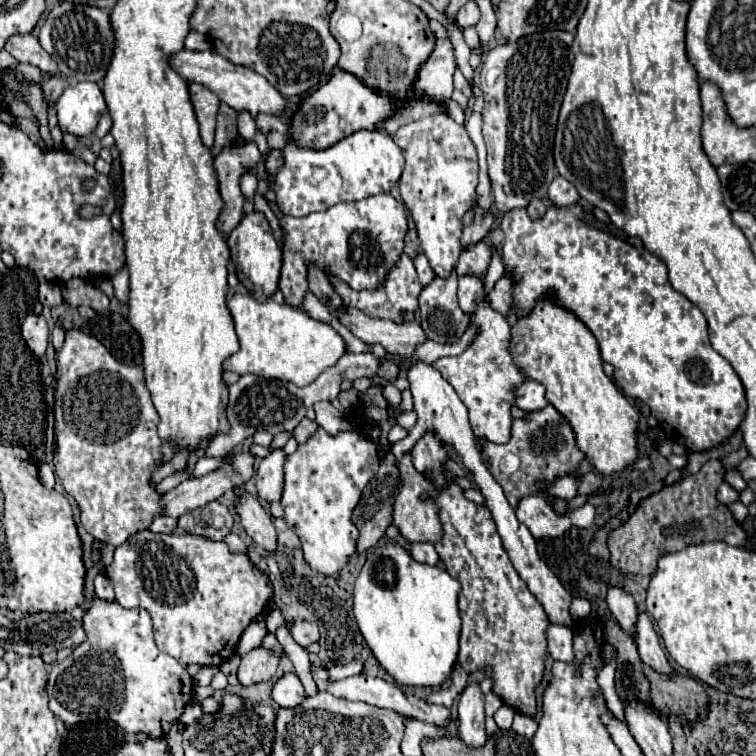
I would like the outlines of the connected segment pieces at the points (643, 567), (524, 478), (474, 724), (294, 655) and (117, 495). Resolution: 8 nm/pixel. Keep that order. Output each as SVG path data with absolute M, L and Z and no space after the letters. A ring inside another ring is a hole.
M710 459L698 473L688 475L674 485L666 485L658 493L642 499L626 523L608 533L610 565L622 573L650 577L652 571L656 571L656 559L668 551L680 551L704 541L724 541L742 547L746 543L744 529L734 521L730 509L716 499L716 489L722 481L724 467L720 459Z
M548 405L540 411L530 411L522 419L514 419L508 443L498 445L498 443L492 443L482 437L480 445L482 445L482 459L486 461L486 465L490 465L494 479L504 489L504 495L512 507L516 507L522 497L528 497L532 493L542 495L552 505L556 497L552 497L544 491L544 483L554 483L558 477L564 477L564 475L576 471L580 467L580 463L584 461L584 453L576 445L576 437L574 437L574 431L570 431L570 423L558 411L554 411L552 405ZM506 453L514 453L522 461L520 469L514 475L504 475L498 467L500 459Z
M472 681L464 687L458 701L458 723L460 739L470 747L482 747L486 743L484 733L484 693L480 691L478 681Z
M280 627L280 629L276 631L276 637L278 637L280 645L284 647L284 653L286 653L288 659L292 661L292 665L294 665L294 669L296 669L296 675L300 677L300 681L302 681L302 685L304 685L304 689L306 689L306 695L308 695L308 697L316 695L316 693L318 693L318 687L316 687L312 675L308 675L308 667L310 667L308 651L306 651L304 647L300 647L300 645L292 639L292 635L290 635L290 631L288 631L286 627Z
M66 329L66 339L64 339L64 345L62 349L58 351L56 355L56 363L58 363L58 381L56 381L56 403L54 403L54 409L56 409L56 455L54 455L54 473L58 475L58 479L62 481L64 489L68 495L72 495L80 507L80 521L84 525L84 529L100 539L102 543L110 543L114 547L118 547L120 543L124 543L132 533L136 531L142 531L142 529L148 529L152 519L162 515L162 505L160 505L160 499L162 495L156 491L156 483L152 481L152 473L160 469L160 465L168 463L176 453L178 453L178 445L174 441L162 441L158 437L158 413L152 405L152 399L150 399L150 391L146 389L146 383L144 383L144 369L142 367L128 367L120 361L116 361L110 351L96 339L96 337L90 337L86 333L82 333L80 329Z

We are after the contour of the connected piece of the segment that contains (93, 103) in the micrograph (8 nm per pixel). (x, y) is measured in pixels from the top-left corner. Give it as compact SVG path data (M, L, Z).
M98 83L70 85L56 101L56 109L62 133L70 133L74 137L90 137L100 115L108 111Z

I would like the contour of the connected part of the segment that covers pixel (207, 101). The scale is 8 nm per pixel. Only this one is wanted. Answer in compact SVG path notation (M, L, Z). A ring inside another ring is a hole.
M188 83L190 91L190 101L194 105L196 119L200 123L200 137L202 143L212 149L214 145L214 127L216 127L216 111L218 111L218 97L204 85L200 83Z

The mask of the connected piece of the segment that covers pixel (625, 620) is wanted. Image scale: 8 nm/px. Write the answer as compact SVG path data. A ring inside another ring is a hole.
M608 587L608 607L614 615L614 619L620 623L620 627L634 637L636 635L636 619L638 619L638 607L630 593L626 593L620 587Z

